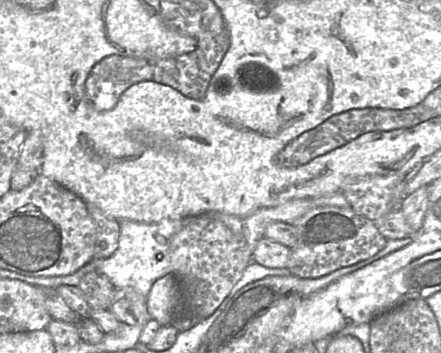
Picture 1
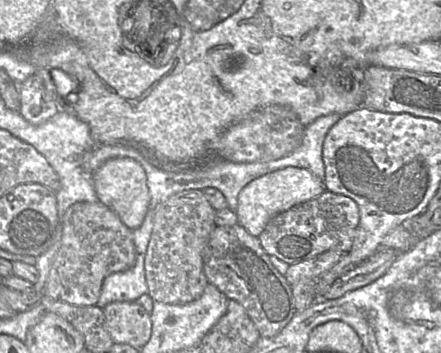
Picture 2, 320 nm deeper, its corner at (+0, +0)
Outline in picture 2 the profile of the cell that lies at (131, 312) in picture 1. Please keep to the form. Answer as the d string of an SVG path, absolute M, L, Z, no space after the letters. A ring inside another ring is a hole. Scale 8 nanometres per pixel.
M77 202L69 207L63 218L61 247L52 263L49 277L42 289L44 295L75 306L95 306L100 297L104 279L115 272L131 268L136 251L130 230L117 214L101 202Z

